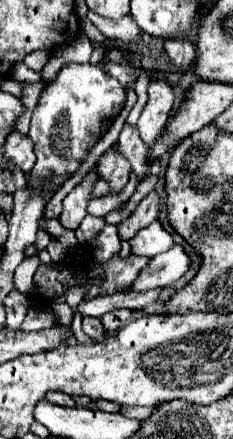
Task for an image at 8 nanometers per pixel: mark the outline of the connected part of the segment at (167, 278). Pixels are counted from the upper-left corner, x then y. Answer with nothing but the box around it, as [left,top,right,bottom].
[124,245,190,291]

